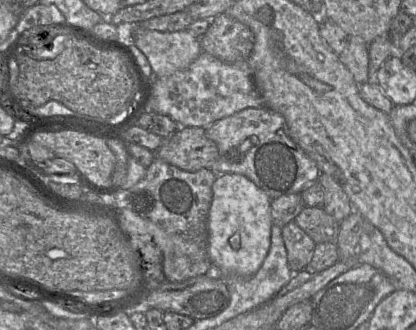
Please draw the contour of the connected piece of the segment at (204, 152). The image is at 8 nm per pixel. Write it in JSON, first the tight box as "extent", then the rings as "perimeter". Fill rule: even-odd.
{"extent":[154,127,219,172],"perimeter":[[[186,127],[182,131],[176,131],[154,153],[155,158],[188,172],[211,169],[219,159],[217,145],[201,127]]]}

